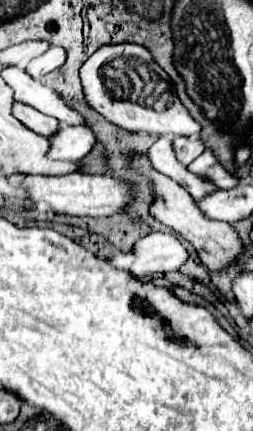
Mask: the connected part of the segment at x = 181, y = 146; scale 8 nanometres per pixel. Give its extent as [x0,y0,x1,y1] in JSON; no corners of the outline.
[174,138,204,164]

